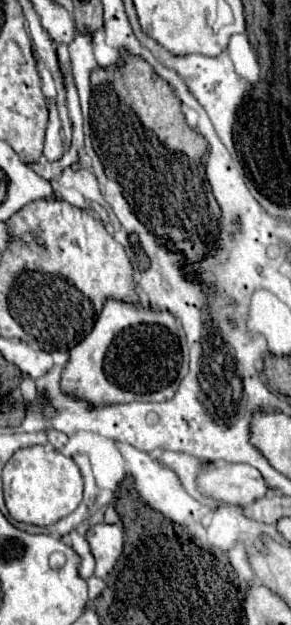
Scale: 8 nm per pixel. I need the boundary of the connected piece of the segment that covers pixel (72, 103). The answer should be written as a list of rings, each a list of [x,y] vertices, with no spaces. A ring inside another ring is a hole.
[[[69,59],[63,63],[63,79],[65,79],[65,91],[67,91],[67,109],[69,109],[69,117],[71,117],[71,123],[73,123],[73,143],[77,141],[77,147],[81,151],[83,149],[83,117],[81,117],[77,87],[73,83]]]

